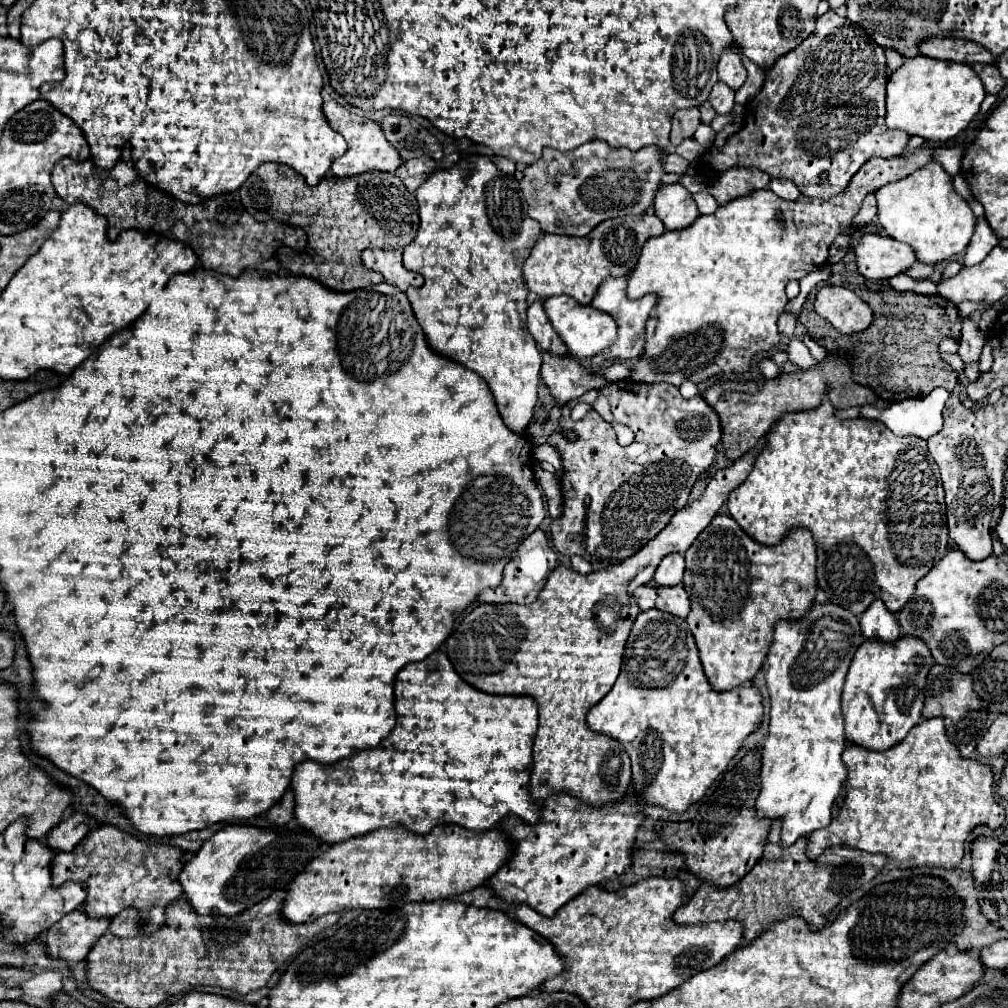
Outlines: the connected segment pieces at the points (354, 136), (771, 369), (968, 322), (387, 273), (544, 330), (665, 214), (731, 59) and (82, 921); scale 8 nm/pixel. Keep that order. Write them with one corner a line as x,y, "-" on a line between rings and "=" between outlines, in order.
336,101
324,103
322,111
324,111
330,127
334,131
338,131
348,141
348,151
332,163
332,175
334,177
352,177
352,175
360,175
360,173
366,173
366,171
394,171
394,169
400,167
402,159
400,159
398,151
386,139
382,127
376,121
366,121
366,119
350,113
348,109
344,109
=
762,359
758,367
760,367
762,375
764,375
764,377
768,377
768,379
772,379
772,377
778,377
778,375
780,375
778,365
776,365
774,361
770,361
770,359
=
962,317
962,337
960,337
960,349
958,349
958,355
962,357
962,361
964,363
978,361
982,347
984,347
984,333
970,317
=
364,249
362,261
368,269
382,273
384,281
392,283
400,291
406,291
408,287
420,287
424,283
420,273
414,273
402,267
400,249
=
538,299
528,307
528,331
532,333
532,337
536,339
538,347
542,351
550,351
554,355
566,355
568,349
564,347
564,341
558,337
558,333
554,331
544,303
=
680,183
662,185
656,193
656,215
662,219
666,229
682,229
694,223
700,215
690,191
=
736,45
722,51
718,61
718,79
732,89
738,89
746,81
746,67
742,63
742,53
=
74,909
46,931
44,937
48,953
70,963
86,959
86,955
90,953
94,943
106,933
110,923
112,919
108,917
94,919
82,909

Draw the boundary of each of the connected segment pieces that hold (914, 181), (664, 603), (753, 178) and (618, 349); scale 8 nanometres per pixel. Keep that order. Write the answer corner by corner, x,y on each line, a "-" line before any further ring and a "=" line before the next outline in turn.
936,161
926,163
906,179
884,185
876,191
876,201
882,229
892,239
908,243
922,263
940,263
962,253
974,235
976,217
970,205
954,191
952,175
=
674,585
674,587
656,587
658,591
658,599
656,599
656,607
660,611
672,613
676,617
686,617
690,613
690,599
684,591
684,585
=
734,167
718,175
714,183
708,185
708,193
714,195
718,205
724,205
740,195
746,195
754,189
766,189
770,175
756,167
=
608,277
600,285
600,291
596,293
596,299
592,301
592,307
610,313
616,319
616,323
618,323
618,339
616,339
616,343
612,347
608,347
608,351
602,353
604,359
634,361
634,359
640,359
642,357
644,347
646,347
646,339
644,339
646,321
650,317
652,307
656,305
656,295
650,293
650,295
644,295
640,299
630,299
626,295
626,287
628,287
628,277

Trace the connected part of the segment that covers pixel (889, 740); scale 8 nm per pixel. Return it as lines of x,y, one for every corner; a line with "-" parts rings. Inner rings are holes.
900,637
892,643
866,639
852,659
842,691
846,739
874,751
900,743
922,721
924,685
932,665
928,645
916,637

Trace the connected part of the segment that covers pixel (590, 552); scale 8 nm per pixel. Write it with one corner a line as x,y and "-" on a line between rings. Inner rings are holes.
632,379
608,383
602,389
590,389
580,399
566,403
562,407
560,427
564,431
576,431
578,439
570,441
562,431
552,433
548,439
562,455
564,465
564,477
560,481
564,513
550,525
552,543
562,555
582,555
588,561
622,561
654,539
672,515
688,503
692,485
710,469
716,457
716,445
722,441
720,417
704,397
696,395
684,399
678,387
670,383
648,385
-
598,397
608,399
616,423
634,431
636,437
628,447
616,441
612,423
602,419
594,407
590,407
584,419
570,419
570,409
576,403
594,405
-
574,543
580,543
580,549
574,547

